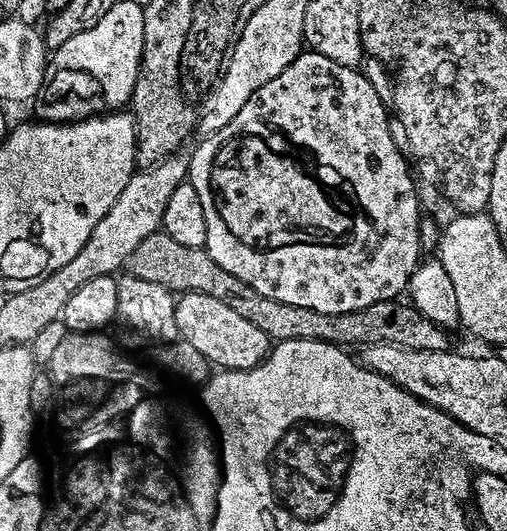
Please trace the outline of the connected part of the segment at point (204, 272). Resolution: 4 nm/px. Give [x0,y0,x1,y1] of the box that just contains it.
[127,230,451,352]

